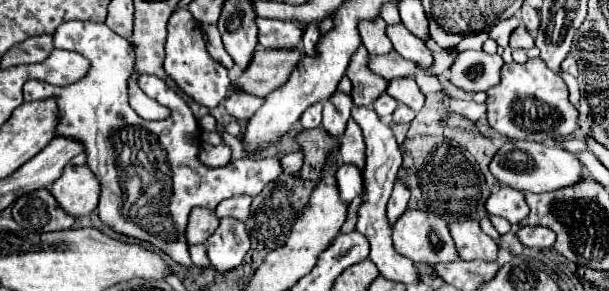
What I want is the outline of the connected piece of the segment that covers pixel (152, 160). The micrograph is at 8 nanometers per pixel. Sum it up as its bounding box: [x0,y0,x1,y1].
[24,21,282,265]

